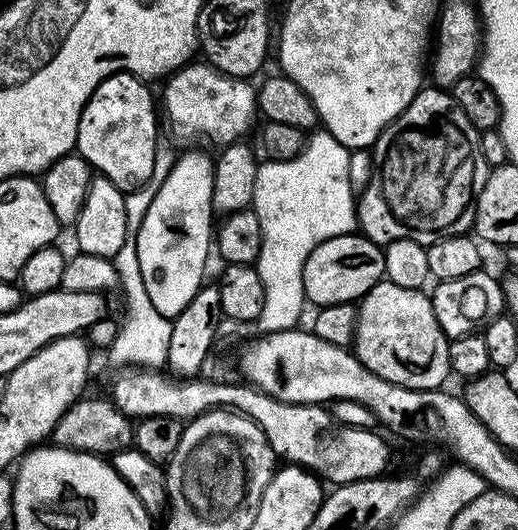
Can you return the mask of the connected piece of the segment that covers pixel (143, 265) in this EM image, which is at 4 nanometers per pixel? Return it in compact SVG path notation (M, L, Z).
M191 148L188 154L180 153L168 179L161 186L153 202L149 204L133 234L133 245L136 248L136 260L139 265L141 280L144 281L145 292L152 301L153 308L161 316L173 320L197 296L200 286L204 285L203 269L207 266L207 253L213 250L213 211L211 201L213 200L213 184L211 183L211 171L213 169L212 159L198 154L198 149Z

